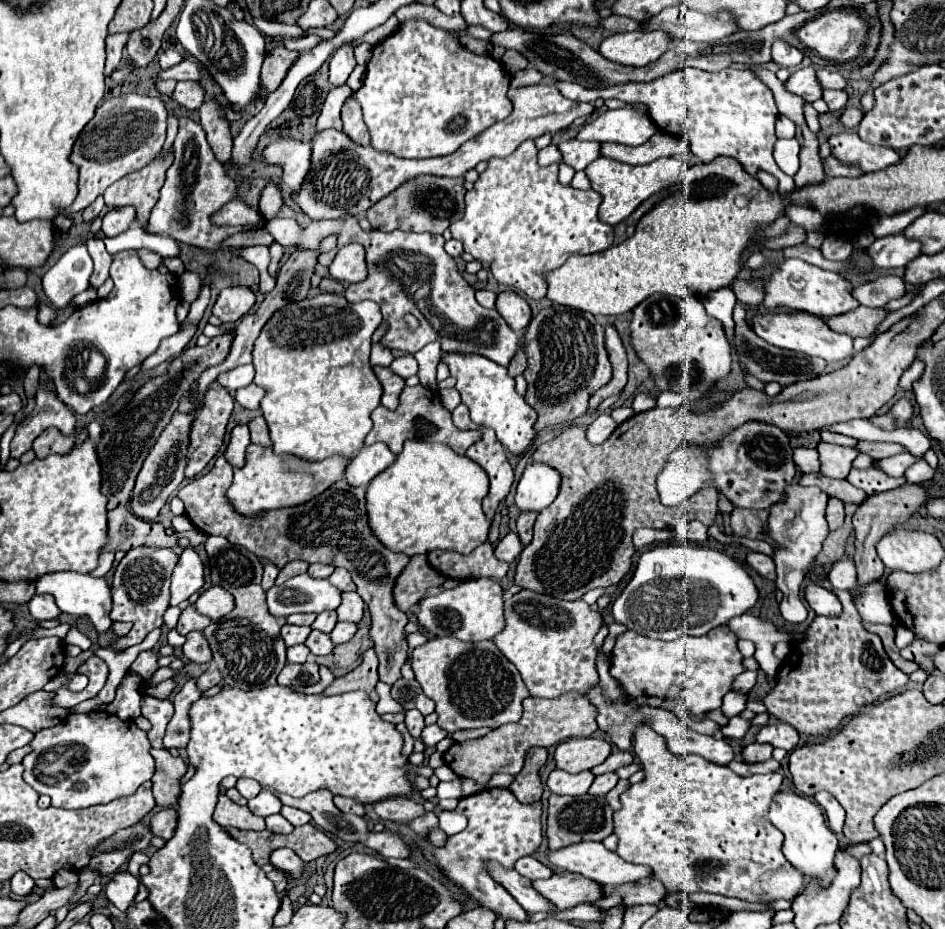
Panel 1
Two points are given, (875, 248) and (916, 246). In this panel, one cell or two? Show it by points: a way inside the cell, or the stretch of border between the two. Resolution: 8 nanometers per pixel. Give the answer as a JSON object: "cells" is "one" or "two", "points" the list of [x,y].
{"cells":"one","points":[[880,242]]}

